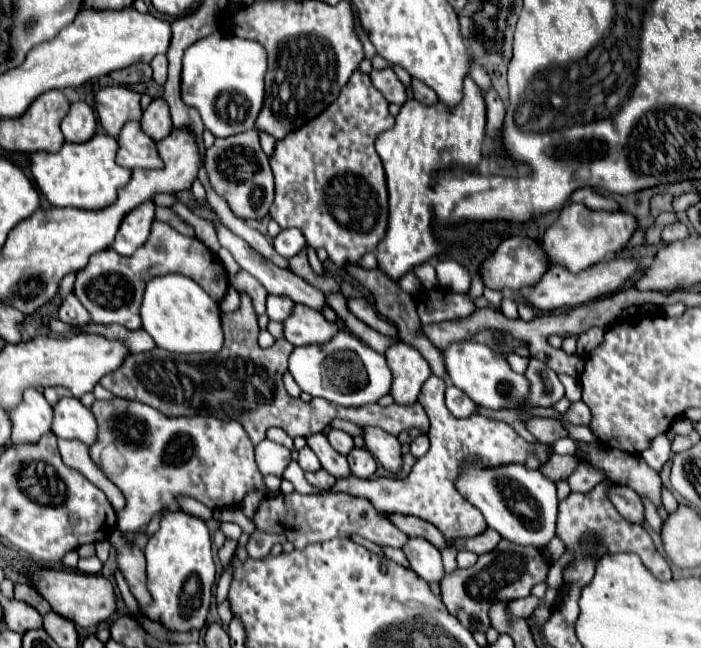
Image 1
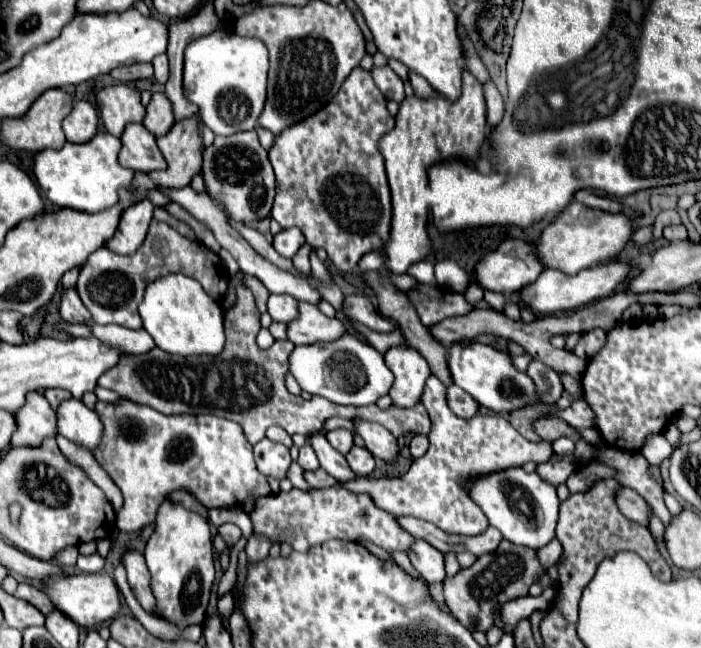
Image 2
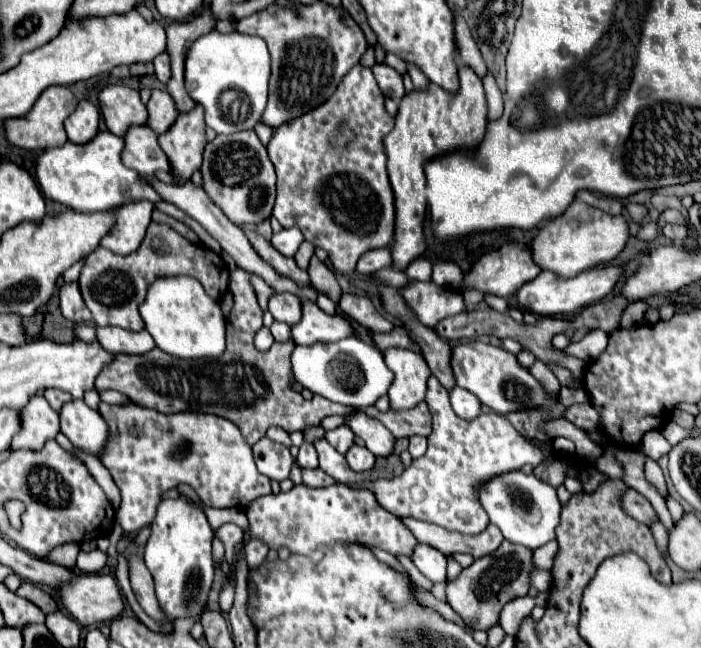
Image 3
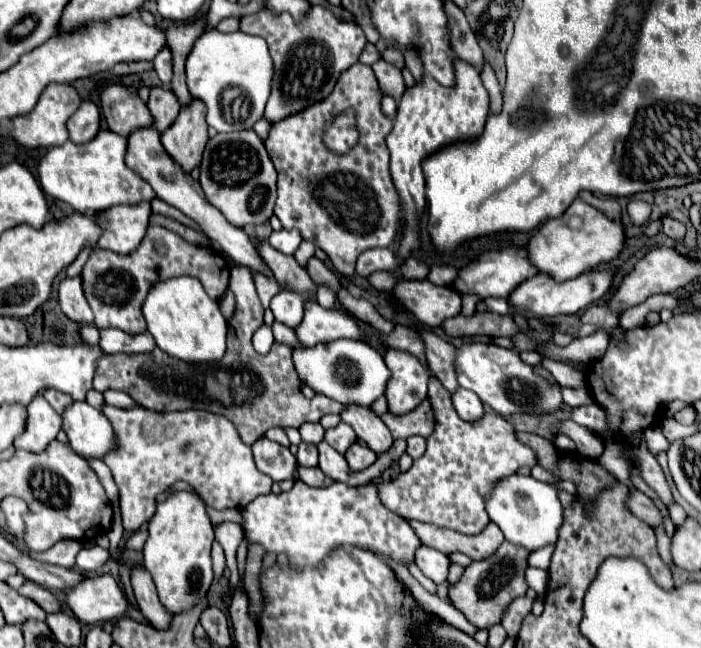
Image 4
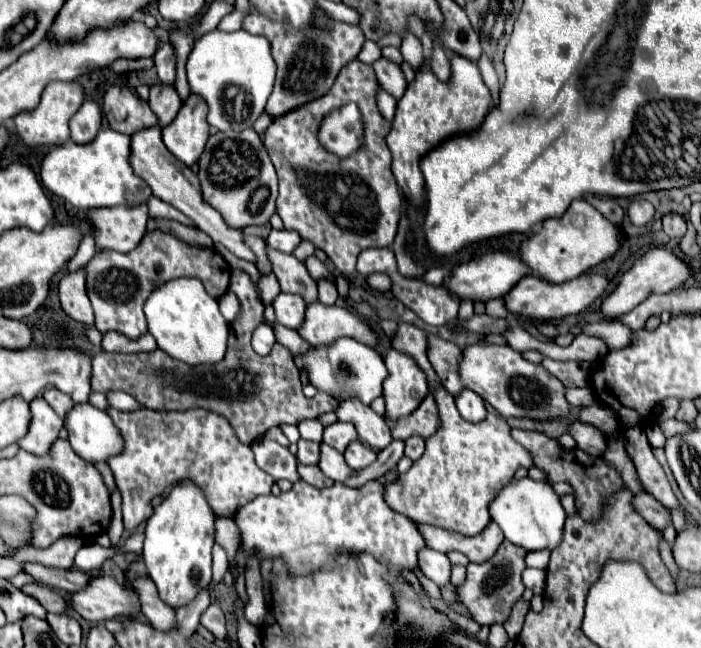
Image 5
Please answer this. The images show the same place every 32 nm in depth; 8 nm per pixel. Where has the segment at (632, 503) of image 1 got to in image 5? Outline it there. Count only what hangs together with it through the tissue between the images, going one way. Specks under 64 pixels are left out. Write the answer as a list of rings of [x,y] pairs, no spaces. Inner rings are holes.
[[[640,492],[634,496],[632,502],[634,502],[634,508],[644,516],[644,520],[652,524],[656,530],[666,530],[666,526],[672,524],[670,510],[662,502],[658,502],[652,494]]]

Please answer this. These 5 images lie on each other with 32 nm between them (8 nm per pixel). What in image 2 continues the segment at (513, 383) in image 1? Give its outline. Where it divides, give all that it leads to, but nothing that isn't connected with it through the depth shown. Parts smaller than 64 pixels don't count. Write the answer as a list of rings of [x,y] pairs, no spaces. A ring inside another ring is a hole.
[[[476,340],[452,344],[448,350],[448,366],[452,372],[454,384],[470,392],[480,406],[486,406],[494,412],[510,412],[510,410],[518,410],[518,408],[534,406],[542,402],[536,392],[534,380],[512,364],[512,356],[488,344],[480,344]]]

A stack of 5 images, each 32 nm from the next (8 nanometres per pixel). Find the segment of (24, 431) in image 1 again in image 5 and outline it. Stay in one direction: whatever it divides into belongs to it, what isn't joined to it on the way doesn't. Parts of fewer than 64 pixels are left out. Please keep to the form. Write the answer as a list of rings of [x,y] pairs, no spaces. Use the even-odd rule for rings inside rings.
[[[42,396],[34,398],[30,402],[30,408],[32,408],[32,424],[28,434],[22,440],[18,440],[18,446],[34,456],[46,456],[52,444],[58,440],[64,420],[56,416],[56,412],[46,404]]]

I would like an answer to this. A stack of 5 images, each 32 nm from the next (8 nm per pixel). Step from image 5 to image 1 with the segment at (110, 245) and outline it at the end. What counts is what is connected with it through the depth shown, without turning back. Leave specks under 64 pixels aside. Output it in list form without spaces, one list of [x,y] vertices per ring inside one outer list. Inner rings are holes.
[[[144,202],[138,208],[130,210],[124,216],[110,248],[122,256],[130,256],[132,252],[136,252],[136,248],[140,248],[146,242],[152,220],[154,220],[154,204],[152,202]]]

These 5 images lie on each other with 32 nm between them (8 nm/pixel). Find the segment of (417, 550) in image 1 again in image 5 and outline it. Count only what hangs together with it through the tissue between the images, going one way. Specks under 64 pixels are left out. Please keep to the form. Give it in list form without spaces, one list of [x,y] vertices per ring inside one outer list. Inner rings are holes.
[[[424,548],[418,554],[418,562],[420,562],[420,570],[424,572],[424,576],[430,578],[432,582],[436,582],[438,586],[444,586],[450,582],[452,564],[446,558],[446,554],[440,554],[432,548]]]

